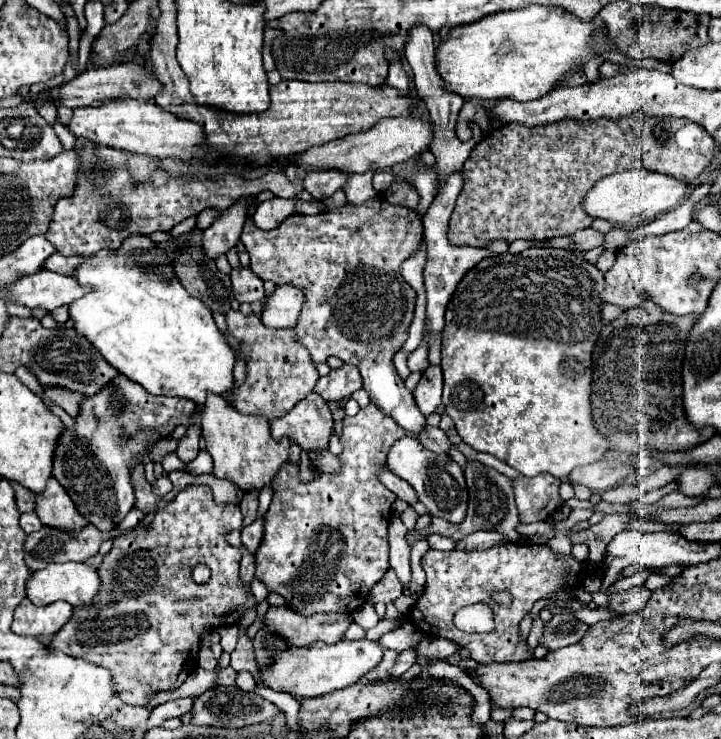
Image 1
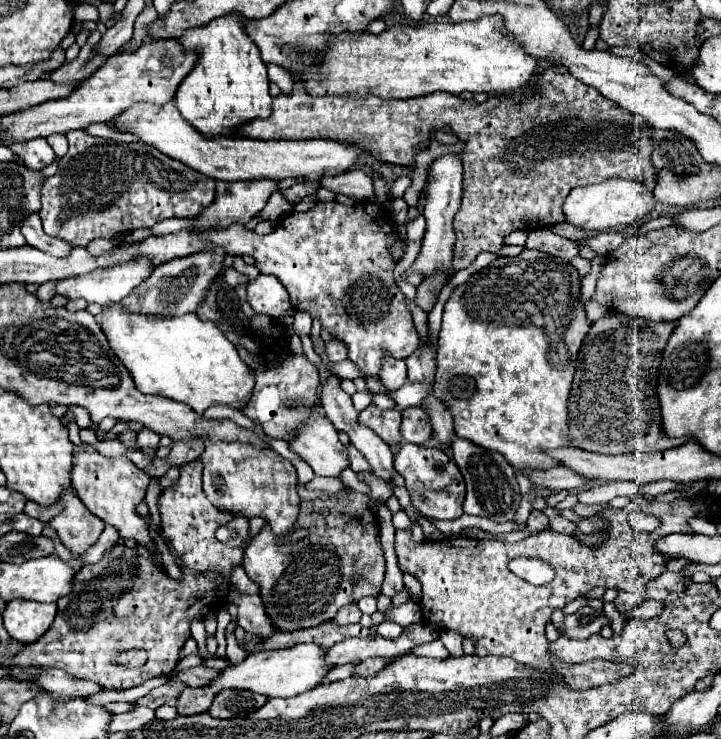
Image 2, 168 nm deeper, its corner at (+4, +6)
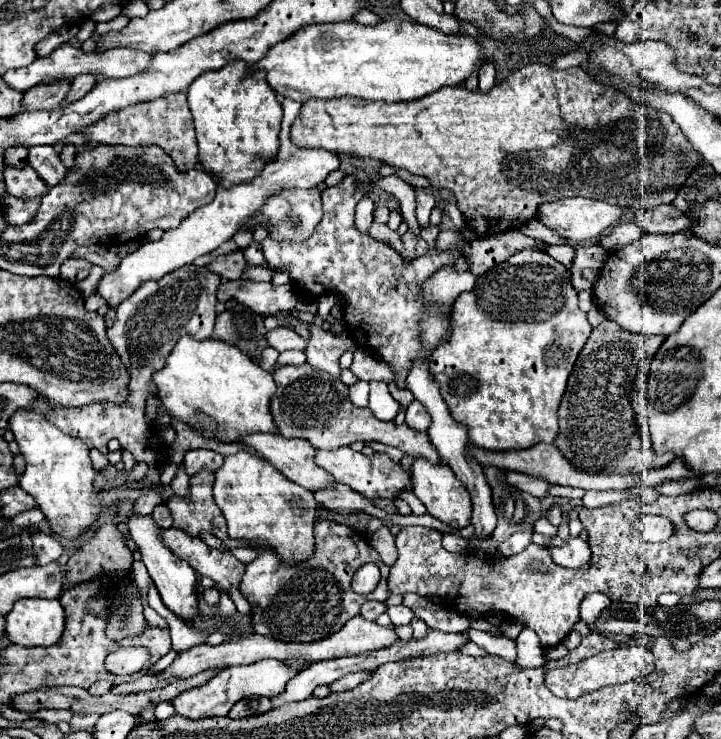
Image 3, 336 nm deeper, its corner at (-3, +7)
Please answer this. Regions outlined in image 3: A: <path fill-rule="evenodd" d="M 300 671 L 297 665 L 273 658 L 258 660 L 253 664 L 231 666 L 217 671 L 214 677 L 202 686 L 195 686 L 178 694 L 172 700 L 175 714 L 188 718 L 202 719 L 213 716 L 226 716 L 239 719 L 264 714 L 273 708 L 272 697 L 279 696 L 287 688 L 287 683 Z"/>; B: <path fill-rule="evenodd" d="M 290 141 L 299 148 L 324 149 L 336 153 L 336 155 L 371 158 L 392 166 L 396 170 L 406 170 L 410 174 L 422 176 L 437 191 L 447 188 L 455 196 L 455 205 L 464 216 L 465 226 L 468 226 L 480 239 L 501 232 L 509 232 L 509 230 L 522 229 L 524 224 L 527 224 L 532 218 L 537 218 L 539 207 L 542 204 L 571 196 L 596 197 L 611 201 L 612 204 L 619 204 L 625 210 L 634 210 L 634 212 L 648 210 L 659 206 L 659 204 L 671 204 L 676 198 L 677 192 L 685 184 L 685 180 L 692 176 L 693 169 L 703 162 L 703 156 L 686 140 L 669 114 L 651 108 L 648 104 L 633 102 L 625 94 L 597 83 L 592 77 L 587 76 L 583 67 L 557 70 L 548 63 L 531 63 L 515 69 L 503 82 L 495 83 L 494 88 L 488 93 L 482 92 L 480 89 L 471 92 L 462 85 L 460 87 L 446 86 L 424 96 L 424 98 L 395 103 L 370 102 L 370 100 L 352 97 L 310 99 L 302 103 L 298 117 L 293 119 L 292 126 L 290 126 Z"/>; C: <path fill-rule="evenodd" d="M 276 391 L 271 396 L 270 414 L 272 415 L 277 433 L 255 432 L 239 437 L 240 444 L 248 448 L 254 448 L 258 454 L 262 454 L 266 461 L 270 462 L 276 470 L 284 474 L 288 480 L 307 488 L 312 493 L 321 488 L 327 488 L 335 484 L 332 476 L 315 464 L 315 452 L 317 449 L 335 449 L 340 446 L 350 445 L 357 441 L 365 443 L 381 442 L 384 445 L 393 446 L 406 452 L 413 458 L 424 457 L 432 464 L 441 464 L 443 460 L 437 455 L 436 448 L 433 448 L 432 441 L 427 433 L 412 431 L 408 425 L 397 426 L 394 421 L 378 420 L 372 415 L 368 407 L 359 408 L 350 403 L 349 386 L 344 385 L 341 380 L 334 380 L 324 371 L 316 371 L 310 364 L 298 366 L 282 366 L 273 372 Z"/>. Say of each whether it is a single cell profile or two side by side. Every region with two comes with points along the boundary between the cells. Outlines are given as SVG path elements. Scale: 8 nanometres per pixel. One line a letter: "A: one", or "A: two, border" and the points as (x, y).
A: two, border (271, 699), (263, 695), (241, 697), (229, 709), (228, 714)
B: one
C: two, border (276, 433), (285, 437), (305, 439), (316, 449)

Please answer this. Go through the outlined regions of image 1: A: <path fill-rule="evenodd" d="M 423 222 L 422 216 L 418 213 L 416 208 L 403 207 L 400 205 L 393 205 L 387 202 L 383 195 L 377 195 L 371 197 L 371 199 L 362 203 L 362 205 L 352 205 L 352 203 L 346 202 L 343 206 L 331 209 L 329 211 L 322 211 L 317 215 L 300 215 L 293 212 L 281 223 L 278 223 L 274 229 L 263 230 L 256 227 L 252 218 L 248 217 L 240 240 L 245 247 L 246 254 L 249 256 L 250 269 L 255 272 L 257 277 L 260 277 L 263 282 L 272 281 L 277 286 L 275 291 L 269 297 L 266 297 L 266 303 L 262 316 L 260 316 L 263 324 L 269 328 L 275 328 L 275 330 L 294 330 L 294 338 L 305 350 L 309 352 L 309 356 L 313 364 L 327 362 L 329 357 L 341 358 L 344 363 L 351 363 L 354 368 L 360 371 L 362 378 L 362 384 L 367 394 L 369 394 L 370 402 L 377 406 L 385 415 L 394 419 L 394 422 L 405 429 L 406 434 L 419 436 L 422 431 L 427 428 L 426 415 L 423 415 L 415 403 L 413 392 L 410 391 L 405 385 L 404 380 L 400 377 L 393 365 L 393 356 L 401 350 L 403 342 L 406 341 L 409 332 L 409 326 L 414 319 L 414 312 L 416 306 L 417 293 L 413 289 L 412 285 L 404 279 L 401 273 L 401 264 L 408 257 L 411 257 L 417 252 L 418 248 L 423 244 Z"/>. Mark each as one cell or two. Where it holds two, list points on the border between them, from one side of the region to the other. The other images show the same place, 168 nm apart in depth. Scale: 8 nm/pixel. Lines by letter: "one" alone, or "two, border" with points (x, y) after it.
A: two, border (277, 286), (279, 284), (295, 286), (304, 296), (304, 303), (294, 329)

